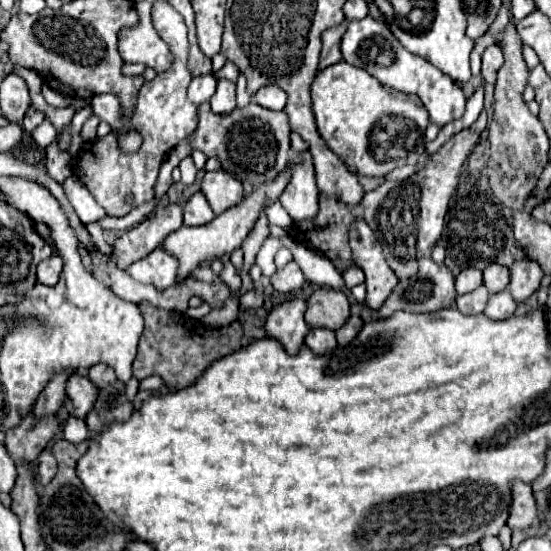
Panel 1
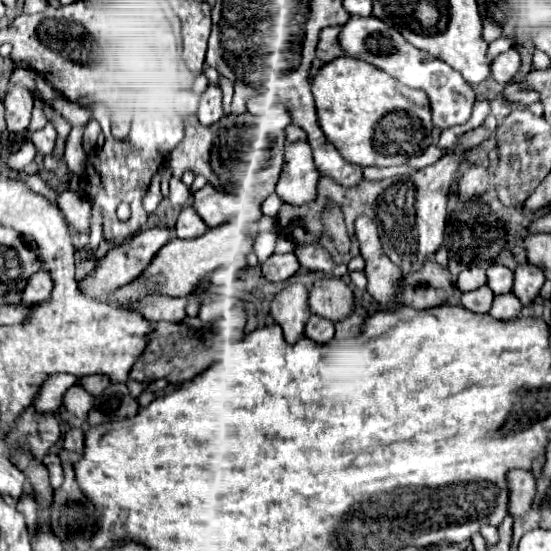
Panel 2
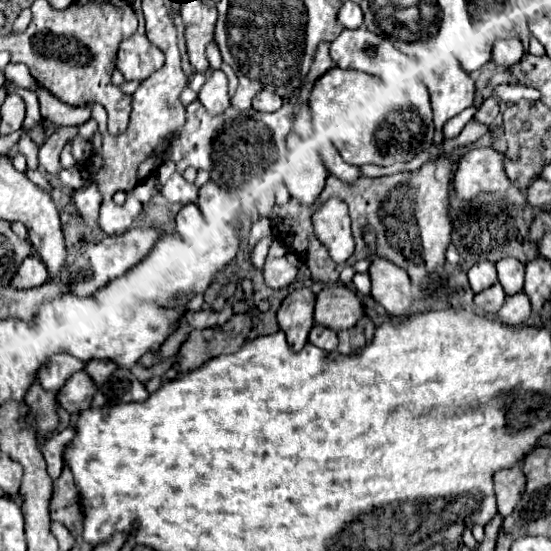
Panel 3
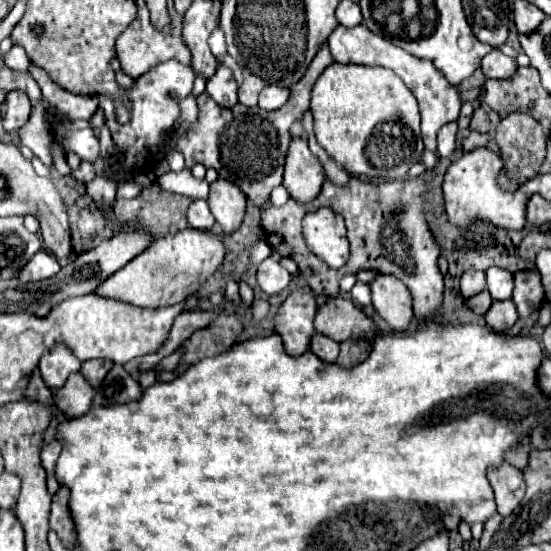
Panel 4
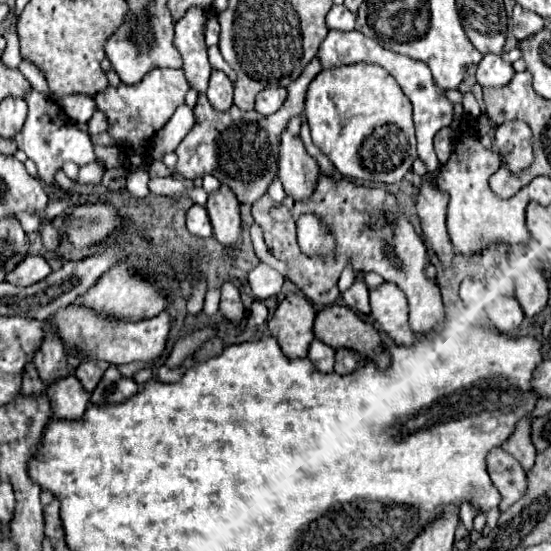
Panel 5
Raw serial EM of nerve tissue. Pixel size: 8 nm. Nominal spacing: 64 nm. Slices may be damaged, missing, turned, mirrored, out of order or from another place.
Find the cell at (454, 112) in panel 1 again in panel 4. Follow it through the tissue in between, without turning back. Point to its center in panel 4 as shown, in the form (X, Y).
(439, 101)

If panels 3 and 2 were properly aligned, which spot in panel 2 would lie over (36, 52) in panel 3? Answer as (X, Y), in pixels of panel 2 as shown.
(41, 41)

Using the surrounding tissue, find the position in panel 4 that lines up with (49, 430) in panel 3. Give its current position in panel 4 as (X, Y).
(48, 436)

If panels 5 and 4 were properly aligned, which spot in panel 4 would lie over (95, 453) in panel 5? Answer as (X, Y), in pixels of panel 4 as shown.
(100, 449)

